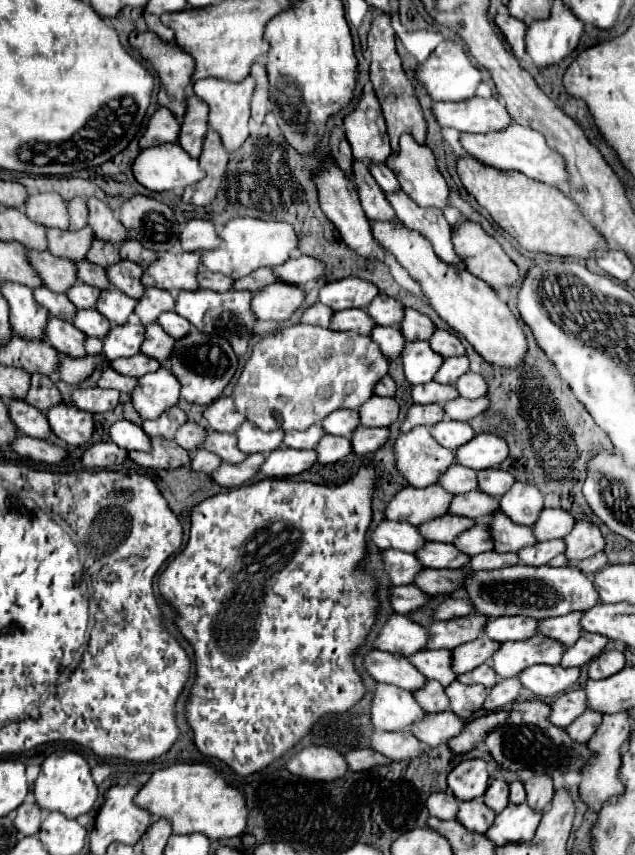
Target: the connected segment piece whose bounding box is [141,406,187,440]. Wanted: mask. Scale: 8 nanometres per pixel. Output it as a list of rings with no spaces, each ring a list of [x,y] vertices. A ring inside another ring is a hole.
[[[171,406],[167,412],[163,412],[163,416],[155,418],[155,420],[143,420],[141,428],[145,430],[147,436],[163,436],[167,440],[173,438],[175,430],[185,424],[187,418],[185,418],[185,412],[179,408],[179,406]]]

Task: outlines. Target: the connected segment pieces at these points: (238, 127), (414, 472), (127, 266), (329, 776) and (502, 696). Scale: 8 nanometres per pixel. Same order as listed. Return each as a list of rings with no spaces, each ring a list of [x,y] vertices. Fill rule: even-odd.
[[[247,76],[243,82],[227,82],[227,80],[217,80],[217,78],[205,78],[197,80],[193,84],[195,94],[209,104],[209,126],[221,136],[223,146],[229,152],[235,152],[249,136],[249,102],[255,90],[255,80]]]
[[[425,426],[401,434],[395,444],[395,468],[415,488],[435,484],[441,472],[453,462],[453,452],[439,446]]]
[[[121,260],[117,264],[107,266],[109,282],[131,298],[139,298],[145,290],[141,284],[141,274],[143,274],[143,268],[131,260]]]
[[[307,746],[287,760],[287,770],[309,780],[337,780],[345,774],[347,764],[343,756],[325,746]]]
[[[505,678],[505,680],[497,680],[497,684],[489,690],[487,700],[483,704],[483,708],[487,712],[493,712],[497,708],[503,708],[507,704],[513,704],[519,698],[521,692],[521,684],[517,678]]]

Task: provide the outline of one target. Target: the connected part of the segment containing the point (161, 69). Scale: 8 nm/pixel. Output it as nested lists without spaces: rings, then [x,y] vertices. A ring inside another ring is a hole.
[[[131,32],[129,36],[129,44],[141,52],[141,56],[157,70],[159,78],[161,78],[161,92],[157,96],[159,104],[169,108],[177,120],[183,120],[185,116],[185,102],[187,102],[187,88],[191,84],[193,78],[193,68],[195,68],[195,60],[185,52],[179,50],[177,44],[169,44],[169,42],[161,42],[159,36],[155,36],[155,32]]]

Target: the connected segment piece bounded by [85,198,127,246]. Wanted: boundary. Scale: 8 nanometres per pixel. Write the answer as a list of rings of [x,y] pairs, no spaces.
[[[87,198],[87,208],[89,208],[89,228],[95,232],[95,238],[107,240],[115,246],[119,246],[127,238],[127,230],[123,224],[115,218],[113,210],[99,198]]]

